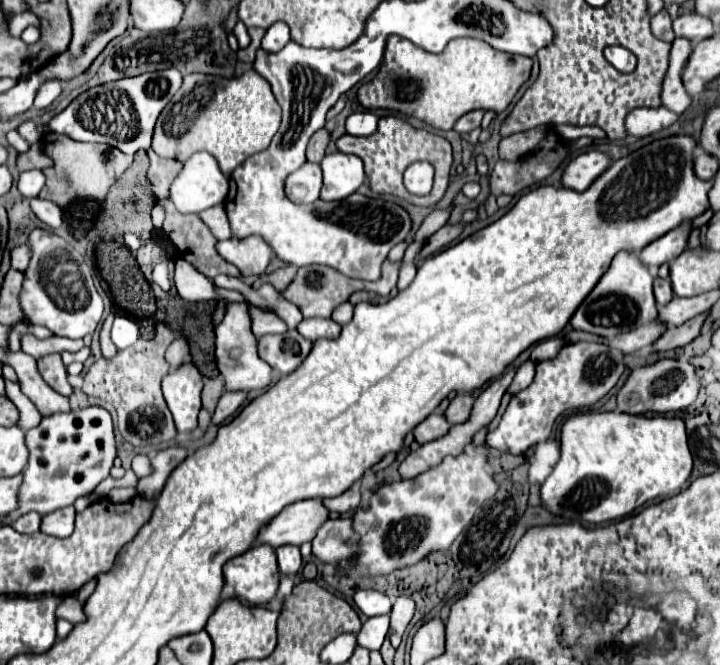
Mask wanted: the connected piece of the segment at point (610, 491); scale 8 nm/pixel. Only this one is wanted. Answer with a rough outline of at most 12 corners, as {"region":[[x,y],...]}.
{"region":[[572,414],[544,506],[612,522],[678,494],[680,418]]}

